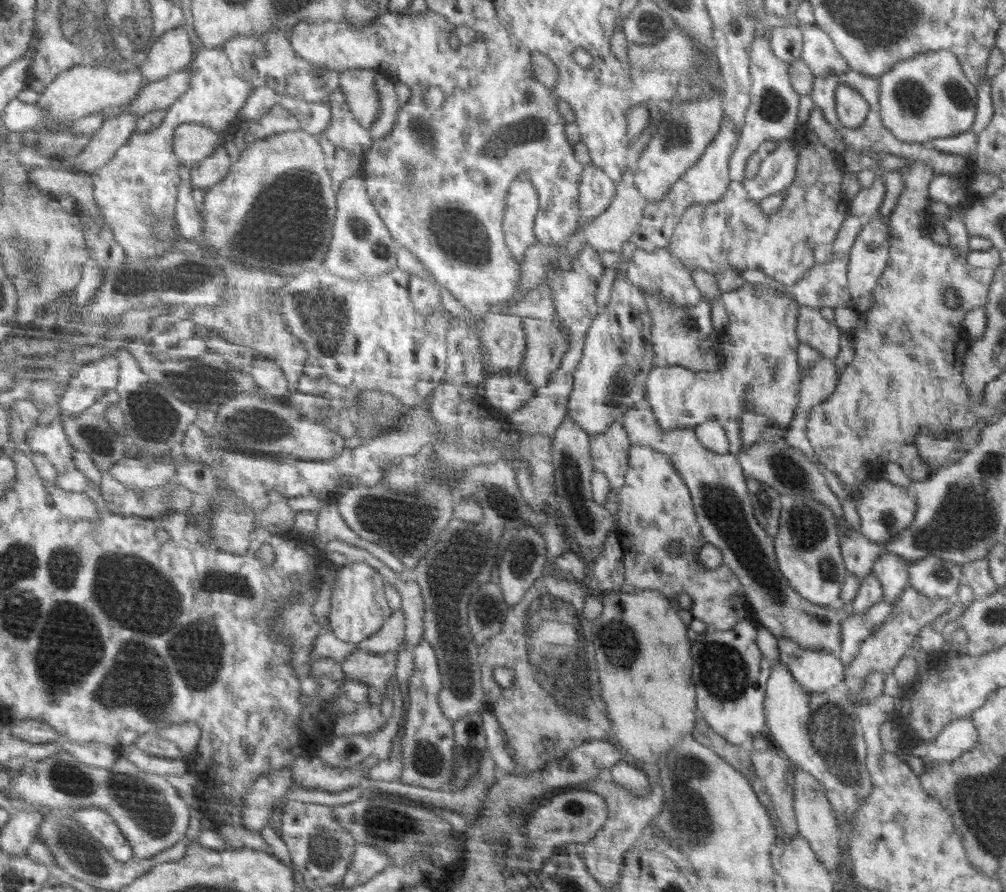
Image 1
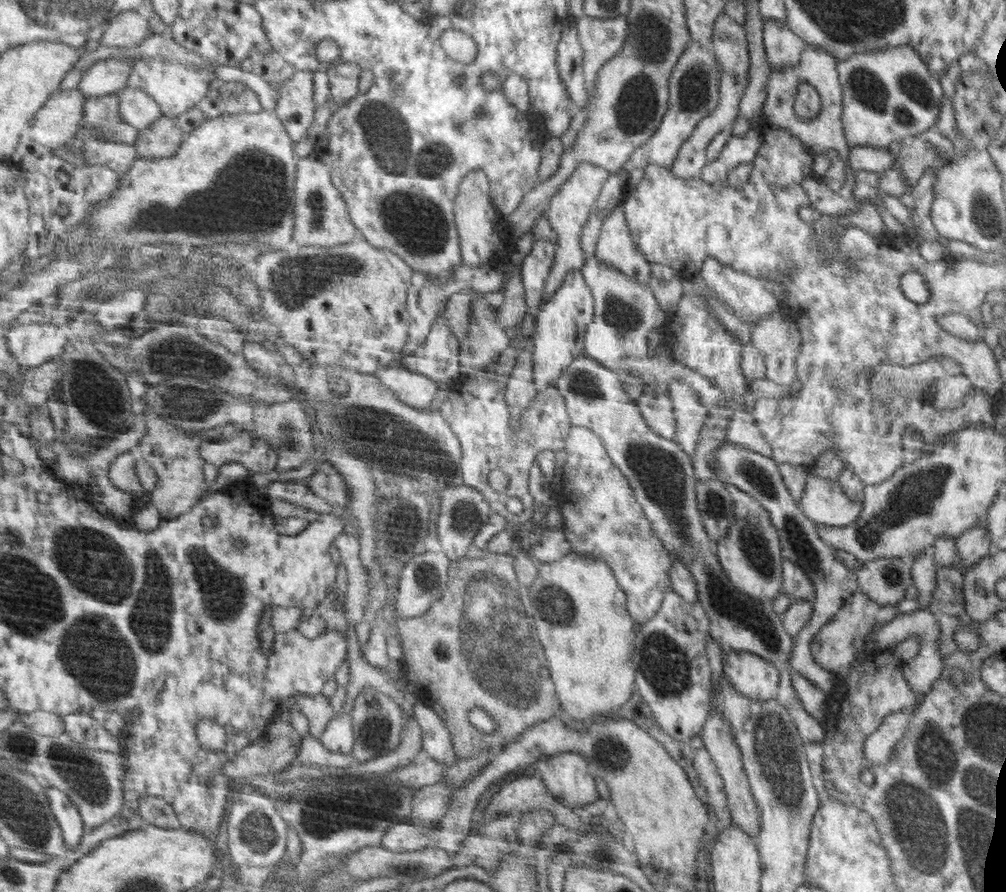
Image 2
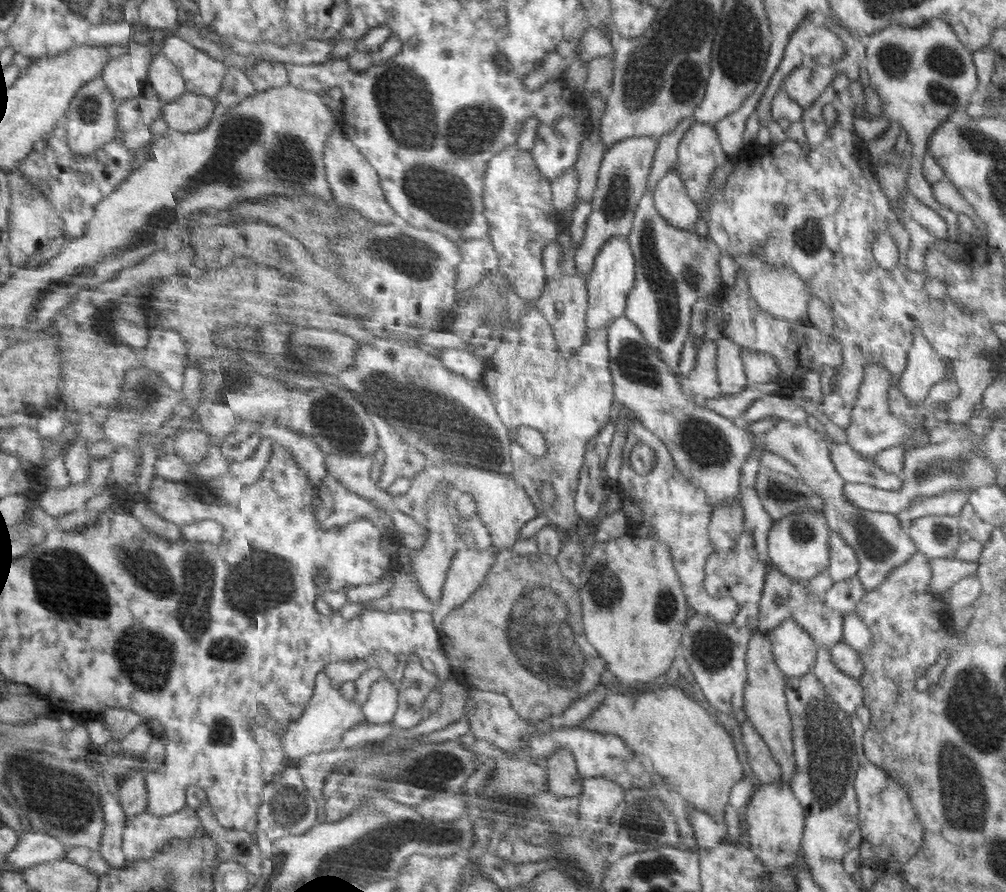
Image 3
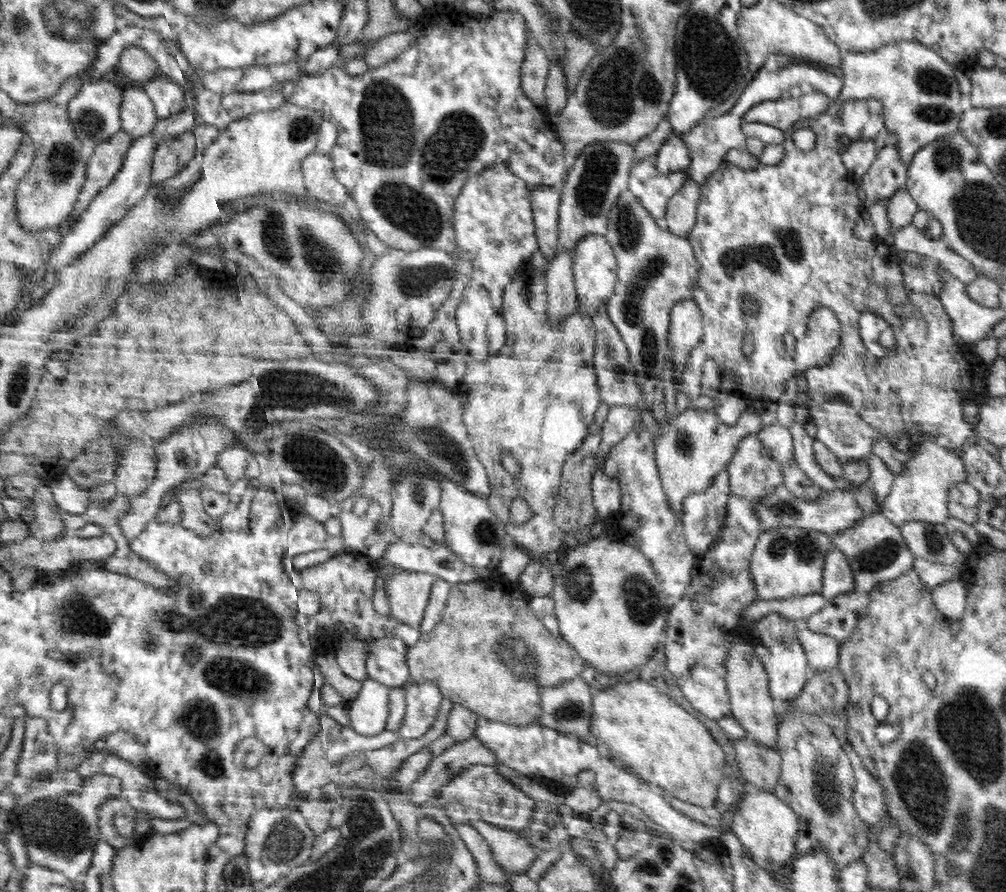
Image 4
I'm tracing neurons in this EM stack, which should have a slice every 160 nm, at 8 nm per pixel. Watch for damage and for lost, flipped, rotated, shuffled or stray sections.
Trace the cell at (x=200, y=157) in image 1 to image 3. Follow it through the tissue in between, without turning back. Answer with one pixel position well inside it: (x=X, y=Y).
(x=165, y=79)

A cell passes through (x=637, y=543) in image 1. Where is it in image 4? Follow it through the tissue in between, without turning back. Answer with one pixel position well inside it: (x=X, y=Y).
(x=643, y=518)

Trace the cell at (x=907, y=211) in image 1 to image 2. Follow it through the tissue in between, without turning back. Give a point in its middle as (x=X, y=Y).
(x=854, y=317)

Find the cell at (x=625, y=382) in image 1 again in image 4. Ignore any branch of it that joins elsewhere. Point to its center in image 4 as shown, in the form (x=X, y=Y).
(x=595, y=261)

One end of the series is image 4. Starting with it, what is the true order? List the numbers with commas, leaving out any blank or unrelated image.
4, 3, 2, 1

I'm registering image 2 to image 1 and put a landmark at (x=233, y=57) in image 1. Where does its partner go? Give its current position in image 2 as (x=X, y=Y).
(x=194, y=36)

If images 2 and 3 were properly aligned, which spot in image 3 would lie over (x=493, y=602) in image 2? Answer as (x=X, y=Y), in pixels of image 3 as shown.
(x=543, y=595)

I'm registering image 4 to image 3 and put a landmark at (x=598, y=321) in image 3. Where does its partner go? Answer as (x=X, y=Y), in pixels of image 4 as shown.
(x=582, y=328)

